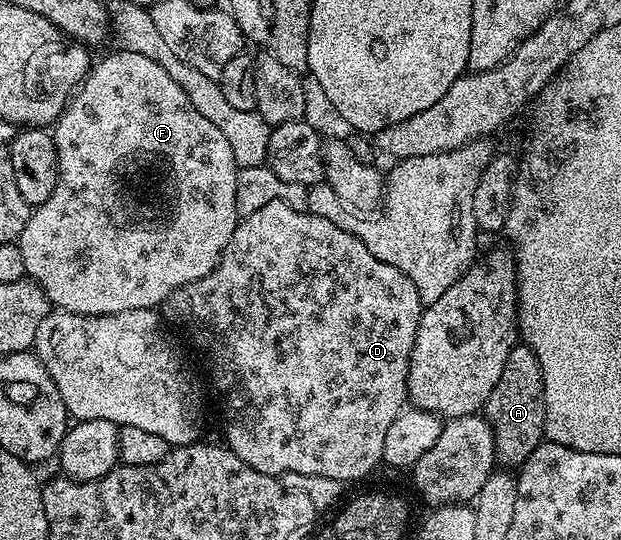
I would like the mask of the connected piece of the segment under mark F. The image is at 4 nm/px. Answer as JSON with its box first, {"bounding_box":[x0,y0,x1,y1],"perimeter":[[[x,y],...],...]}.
{"bounding_box":[18,49,238,315],"perimeter":[[[119,49],[113,52],[113,55],[93,62],[88,76],[76,88],[51,128],[50,134],[58,153],[58,185],[54,185],[54,193],[46,197],[44,204],[33,210],[18,240],[22,258],[26,260],[27,278],[33,279],[44,290],[53,308],[79,315],[117,315],[126,313],[126,309],[159,308],[174,289],[190,285],[190,281],[198,281],[216,268],[238,222],[235,209],[238,168],[225,135],[207,117],[202,117],[194,105],[190,105],[190,97],[182,93],[181,87],[171,79],[166,69],[162,69],[162,65],[158,65],[158,61],[150,61],[150,57],[142,57],[142,53]]]}

